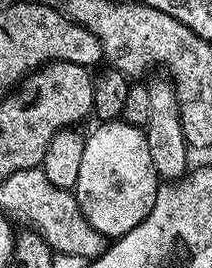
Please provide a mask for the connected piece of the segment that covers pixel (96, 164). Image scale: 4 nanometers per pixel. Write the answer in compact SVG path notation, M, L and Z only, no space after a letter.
M102 121L91 135L85 136L84 157L80 161L80 177L76 177L73 190L78 194L78 210L81 218L90 222L94 231L102 235L117 237L136 229L152 209L160 186L158 170L152 163L152 153L148 149L146 132L123 121Z

